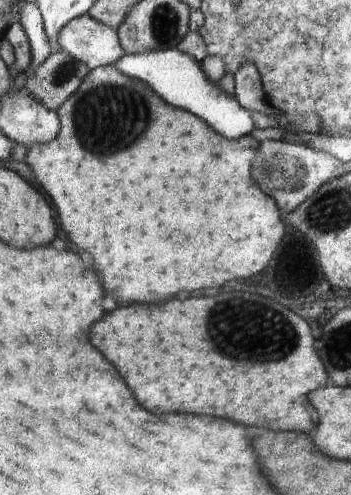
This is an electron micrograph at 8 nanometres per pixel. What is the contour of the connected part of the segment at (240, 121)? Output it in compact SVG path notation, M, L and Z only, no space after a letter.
M176 49L158 50L139 55L128 53L115 65L124 74L148 82L164 98L166 104L195 114L228 140L248 136L256 128L250 111L238 104L236 96L228 96L220 88L220 84L212 84L206 78L207 72L203 63L190 58L188 54L182 54Z

